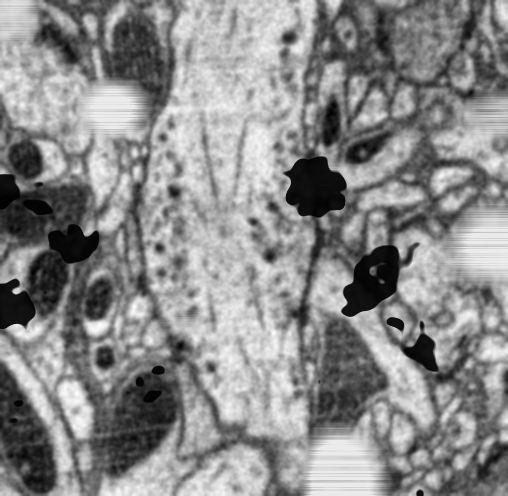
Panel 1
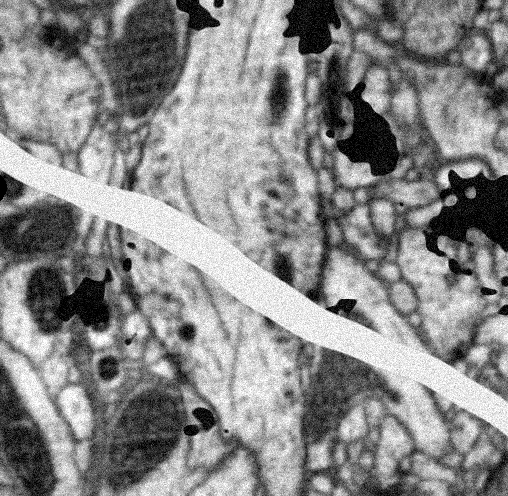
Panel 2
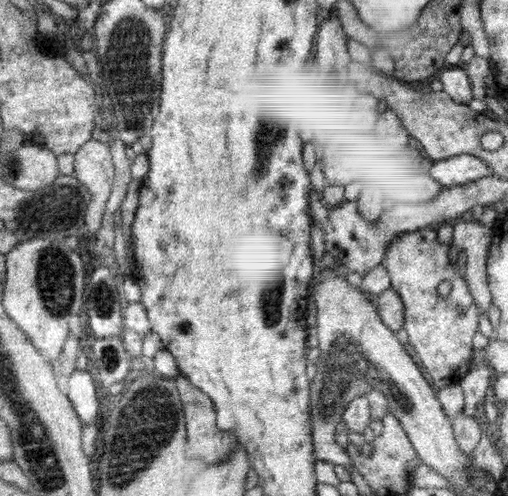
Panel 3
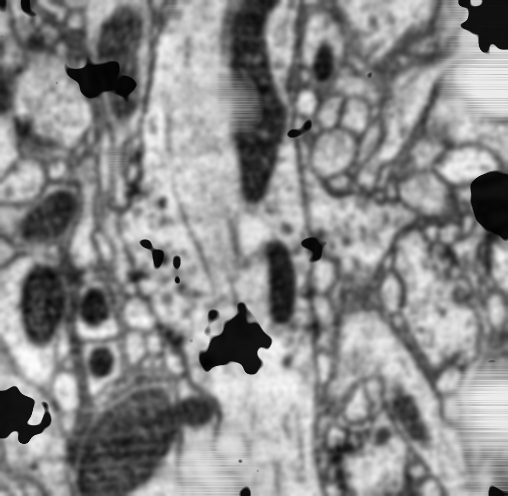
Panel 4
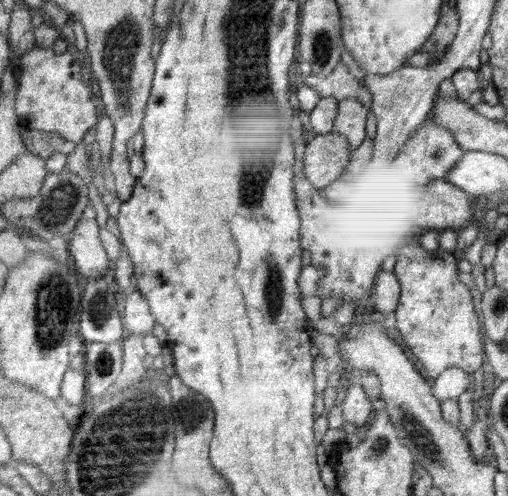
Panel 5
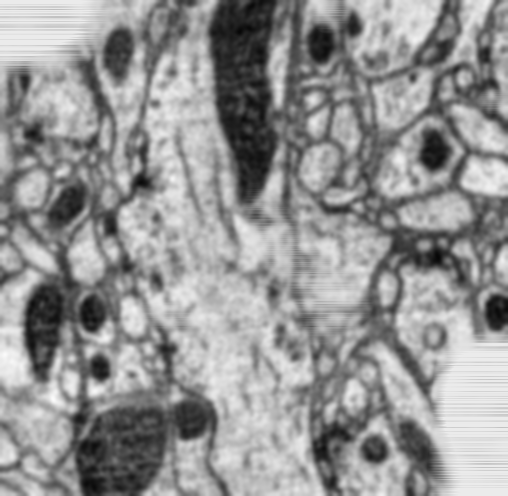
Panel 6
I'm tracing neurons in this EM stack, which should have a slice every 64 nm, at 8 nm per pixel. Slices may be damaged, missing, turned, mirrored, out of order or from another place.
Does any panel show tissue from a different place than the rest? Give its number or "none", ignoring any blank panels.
none

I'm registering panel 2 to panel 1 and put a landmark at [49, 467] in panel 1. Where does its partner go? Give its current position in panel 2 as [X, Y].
[48, 471]

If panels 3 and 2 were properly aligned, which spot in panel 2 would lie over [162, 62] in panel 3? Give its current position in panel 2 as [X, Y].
[182, 41]

